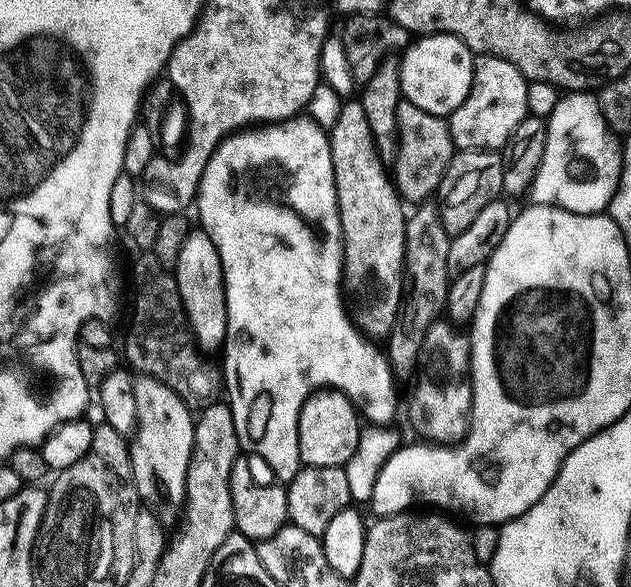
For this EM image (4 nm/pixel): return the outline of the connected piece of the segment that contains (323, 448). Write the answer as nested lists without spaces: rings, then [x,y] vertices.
[[[321,388],[309,395],[309,399],[301,406],[301,415],[297,425],[297,443],[301,449],[301,461],[306,466],[344,466],[351,460],[357,447],[362,427],[357,426],[358,411],[354,403],[349,401],[348,393],[337,388]]]

